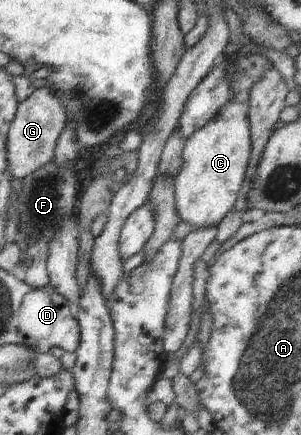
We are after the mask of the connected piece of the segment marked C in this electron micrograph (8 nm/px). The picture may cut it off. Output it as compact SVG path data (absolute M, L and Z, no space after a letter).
M237 96L231 98L222 108L218 109L218 112L206 124L196 129L184 141L181 167L174 177L174 196L179 217L182 219L181 222L191 223L193 230L203 226L217 227L222 217L225 217L225 214L237 201L237 195L243 187L252 146L248 117L249 107L247 97L245 100L238 100Z

